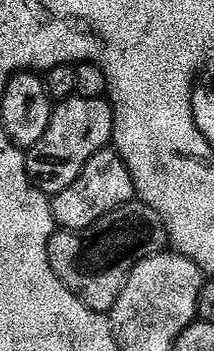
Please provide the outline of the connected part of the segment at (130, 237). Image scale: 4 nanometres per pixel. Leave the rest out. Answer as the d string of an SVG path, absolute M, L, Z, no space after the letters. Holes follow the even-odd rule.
M132 202L123 208L118 208L115 212L110 212L101 222L97 222L92 228L86 228L83 232L77 232L77 238L73 242L73 250L67 250L63 258L55 258L49 254L51 269L54 270L64 286L67 287L75 296L78 296L83 303L89 302L89 276L105 276L105 274L123 274L125 279L136 266L139 259L129 256L133 248L137 248L137 254L141 254L141 260L148 260L151 256L158 256L160 252L168 247L167 230L164 228L161 218L153 210L149 210L142 202ZM125 248L129 254L125 254ZM61 268L61 272L56 272ZM63 268L71 270L63 270Z

